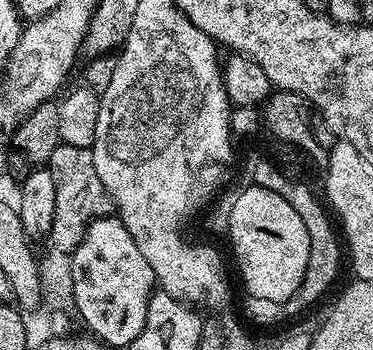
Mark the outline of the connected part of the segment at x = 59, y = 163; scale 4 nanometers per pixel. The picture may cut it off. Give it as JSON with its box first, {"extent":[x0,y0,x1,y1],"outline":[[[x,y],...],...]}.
{"extent":[47,143,114,253],"outline":[[[62,143],[55,153],[51,153],[47,166],[51,177],[55,177],[55,221],[51,221],[51,233],[47,239],[59,250],[72,253],[95,220],[114,214],[113,198],[107,193],[103,181],[99,181],[99,173],[95,173],[90,148]]]}

